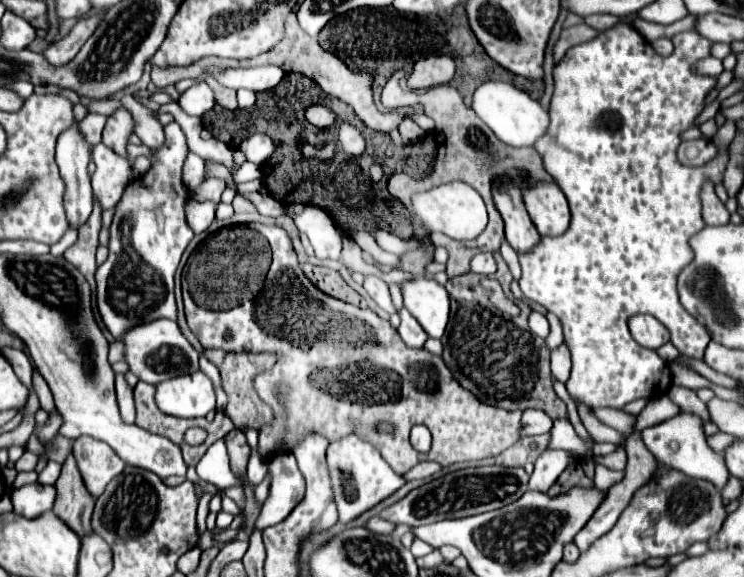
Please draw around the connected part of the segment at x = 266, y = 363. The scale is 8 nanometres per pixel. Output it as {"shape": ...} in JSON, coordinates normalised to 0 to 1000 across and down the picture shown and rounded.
{"shape":[[[276,608],[276,615],[297,643],[300,674],[308,688],[302,716],[310,723],[310,730],[316,733],[319,744],[327,737],[348,744],[351,737],[359,737],[362,730],[367,730],[367,712],[362,709],[362,702],[356,702],[348,692],[348,685],[340,674],[340,653],[356,640],[364,640],[370,629],[370,615],[364,615],[364,612],[321,612],[321,615],[313,615],[313,612],[300,612],[300,608]]]}

